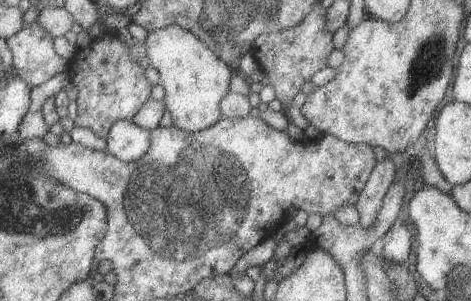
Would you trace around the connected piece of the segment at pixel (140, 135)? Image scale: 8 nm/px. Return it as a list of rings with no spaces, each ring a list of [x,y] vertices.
[[[134,120],[116,122],[106,141],[106,150],[126,163],[139,160],[154,145],[151,130],[140,127]]]

